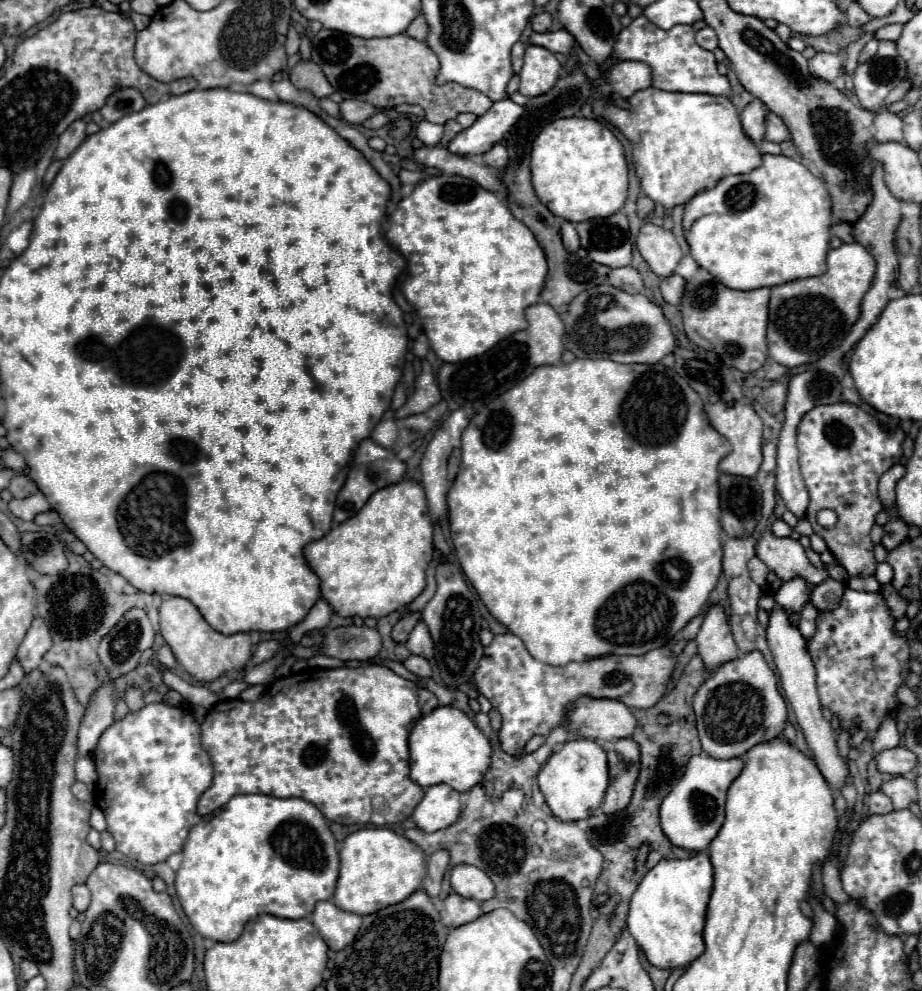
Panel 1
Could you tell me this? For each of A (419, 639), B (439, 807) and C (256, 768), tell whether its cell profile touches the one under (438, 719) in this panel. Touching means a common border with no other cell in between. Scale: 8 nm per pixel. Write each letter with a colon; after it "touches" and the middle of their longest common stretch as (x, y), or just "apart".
A: apart
B: touches (446, 784)
C: touches (409, 757)

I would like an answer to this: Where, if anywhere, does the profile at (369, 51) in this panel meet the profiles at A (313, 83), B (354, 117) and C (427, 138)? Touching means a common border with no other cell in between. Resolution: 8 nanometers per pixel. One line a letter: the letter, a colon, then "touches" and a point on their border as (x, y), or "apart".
A: touches (323, 73)
B: touches (365, 102)
C: touches (433, 122)

